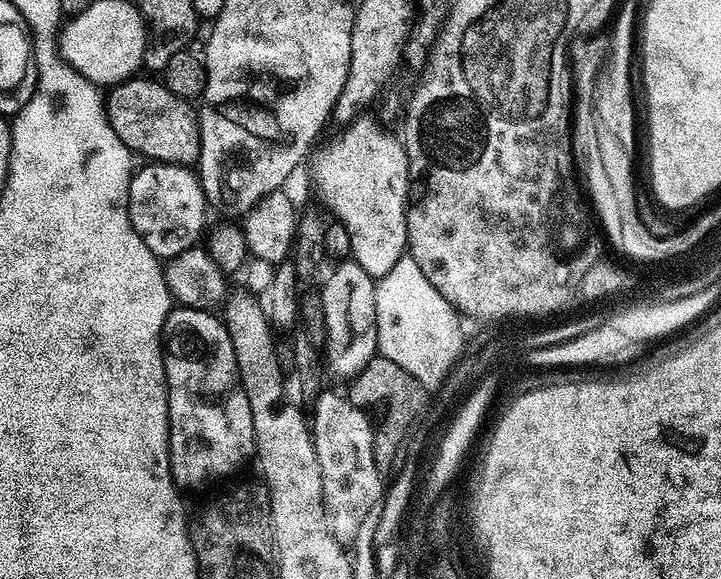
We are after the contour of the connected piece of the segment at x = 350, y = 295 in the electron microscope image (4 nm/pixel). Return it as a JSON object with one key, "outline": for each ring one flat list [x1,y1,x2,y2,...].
{"outline":[[344,258,337,264,340,265,325,278,324,288,319,289,326,322,326,338,324,339,326,364,338,375,351,378,357,376,378,352,376,347,376,280,370,274,366,274,366,270,362,270,362,266,358,266,358,262,354,259]]}

